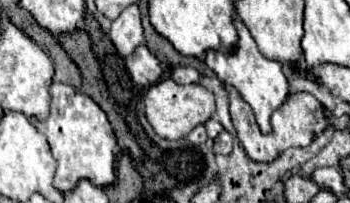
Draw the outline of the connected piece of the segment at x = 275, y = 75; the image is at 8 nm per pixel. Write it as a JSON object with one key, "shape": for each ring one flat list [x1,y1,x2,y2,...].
{"shape":[[235,18,235,28,239,32,239,42,237,42,235,52,233,54,207,52,207,60,205,62,217,74,217,78,223,84,229,84,229,86,233,86,239,92,239,96,251,106,261,132,269,134,271,132,271,122,269,122,271,114,287,100,287,96,289,96,289,82,287,82,287,78,285,78,285,74,281,70,281,64,275,62,275,60,267,60,259,52,253,36,249,34,249,30,245,28,245,24,239,18]]}

